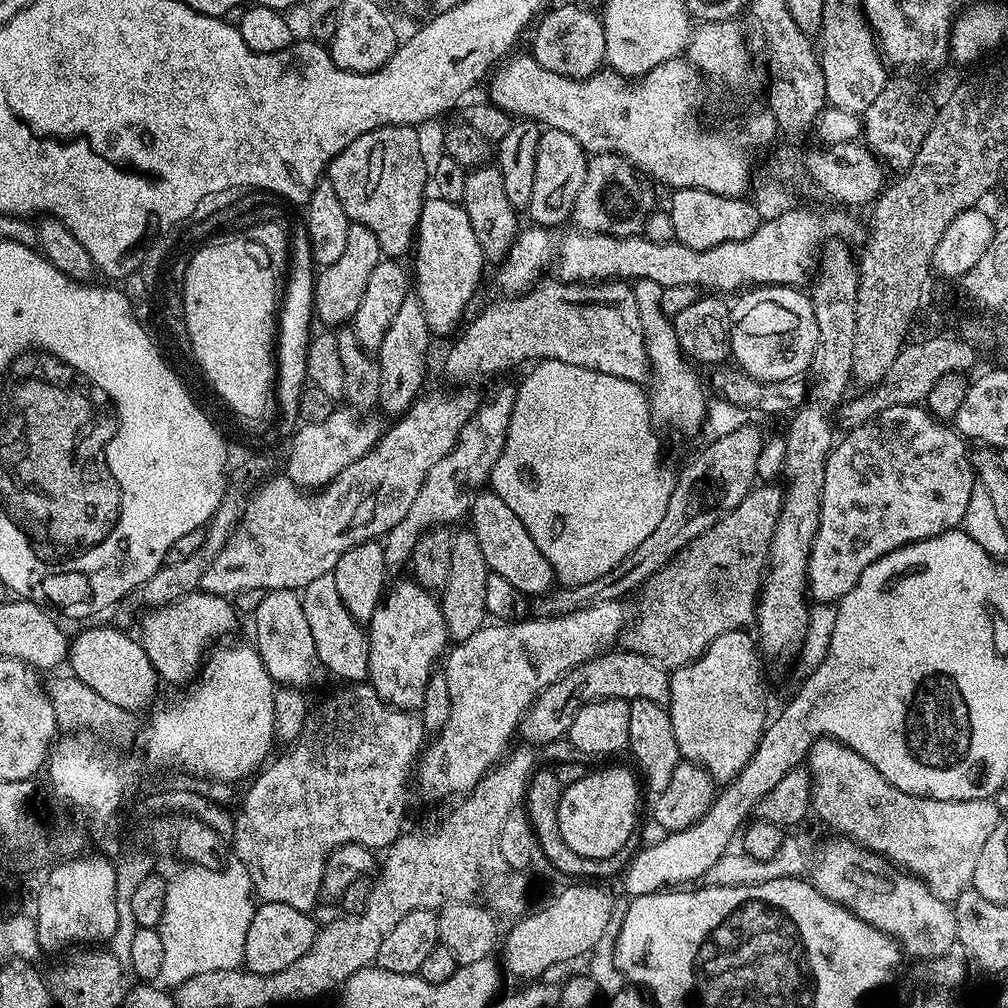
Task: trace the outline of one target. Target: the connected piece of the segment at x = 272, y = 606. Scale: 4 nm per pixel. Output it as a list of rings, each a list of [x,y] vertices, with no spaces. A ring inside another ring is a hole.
[[[267,591],[252,615],[252,621],[256,636],[254,647],[273,683],[283,687],[307,688],[322,676],[323,668],[297,591]]]

